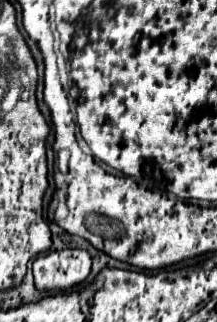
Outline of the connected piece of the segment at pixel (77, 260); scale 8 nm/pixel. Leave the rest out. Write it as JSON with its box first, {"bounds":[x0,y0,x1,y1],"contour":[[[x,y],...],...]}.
{"bounds":[32,248,92,290],"contour":[[[82,248],[54,250],[38,256],[32,264],[38,290],[66,290],[90,274],[92,260]]]}

